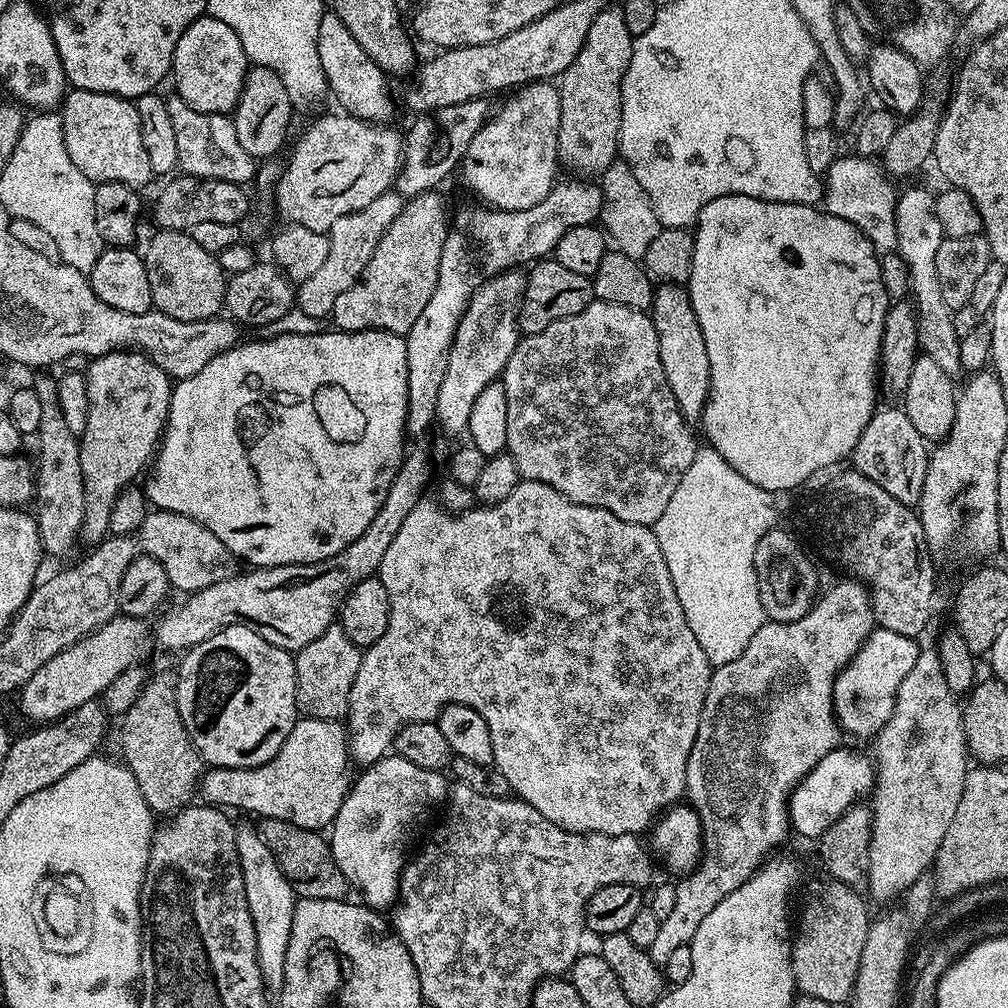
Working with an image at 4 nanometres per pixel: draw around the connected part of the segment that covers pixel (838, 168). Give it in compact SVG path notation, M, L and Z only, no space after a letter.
M839 155L824 175L822 206L824 210L850 222L863 234L877 251L895 251L897 244L896 201L897 189L885 180L879 163L870 158Z

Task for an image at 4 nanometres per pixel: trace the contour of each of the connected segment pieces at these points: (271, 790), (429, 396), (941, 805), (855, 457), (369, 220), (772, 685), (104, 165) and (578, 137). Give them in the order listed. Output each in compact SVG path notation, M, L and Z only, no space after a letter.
M305 716L297 719L294 727L290 730L290 734L286 734L286 742L282 742L282 750L278 750L278 754L274 754L274 758L270 758L270 762L266 762L257 768L214 768L209 767L207 771L200 777L198 785L198 796L205 804L211 804L214 808L221 810L233 810L237 808L240 812L249 812L252 816L260 816L264 820L281 820L282 822L290 822L294 826L302 826L303 828L315 828L317 830L324 830L331 825L332 821L336 819L338 810L342 806L342 802L346 798L348 789L352 787L354 779L354 761L348 750L348 729L339 720L323 720L322 718L310 718Z
M584 178L572 179L576 180L561 179L553 184L550 194L530 210L497 212L495 208L479 206L465 218L461 228L453 227L449 231L442 246L438 286L434 286L430 302L426 302L422 314L418 314L414 326L410 326L404 336L408 367L408 417L404 427L409 437L422 435L437 419L438 390L442 378L446 378L448 351L482 277L496 276L524 266L520 264L527 265L547 257L555 253L558 238L562 238L566 230L583 224L596 224L601 219L604 210L601 185Z
M921 647L918 658L910 669L910 674L906 674L906 678L902 678L902 686L898 686L896 705L894 706L894 714L890 718L890 722L886 722L886 726L882 726L882 730L874 738L874 744L876 744L876 754L874 753L875 787L870 793L872 837L870 838L870 858L868 859L866 889L868 888L869 892L867 892L867 895L869 897L872 895L880 904L894 899L895 896L896 899L903 897L907 888L919 876L925 875L935 865L936 855L942 846L942 838L946 838L946 830L950 830L950 822L954 822L954 810L958 810L958 802L962 802L962 790L966 786L966 774L970 767L970 753L968 751L968 743L966 742L966 734L964 733L962 708L959 703L956 705L956 700L958 700L957 693L952 692L950 686L946 686L946 674L942 672L939 651L935 647Z
M903 407L883 408L873 412L870 422L866 422L866 430L862 430L862 438L858 438L852 451L851 467L866 474L870 482L878 482L878 486L882 486L886 494L898 498L898 502L909 506L919 505L922 486L926 482L929 445L922 434L914 430Z
M395 190L382 193L370 206L362 206L362 210L346 214L334 222L334 226L326 233L330 242L330 254L326 254L326 262L322 262L322 267L314 275L305 280L299 281L294 292L294 304L304 316L309 316L312 320L320 320L331 317L334 310L334 301L341 294L346 294L354 282L366 270L366 262L370 262L370 254L374 254L374 246L390 230L390 222L398 218L405 206L405 197Z
M855 578L843 579L838 581L825 596L823 593L802 618L789 624L766 622L758 630L758 634L754 634L754 638L750 638L746 650L742 650L742 654L738 654L738 658L734 658L734 662L726 662L713 671L710 678L710 690L706 690L706 706L702 706L702 722L698 722L698 738L694 738L694 746L690 750L690 758L686 766L686 786L684 787L687 803L697 812L697 816L701 820L703 852L700 855L699 864L681 879L684 881L679 881L676 884L674 911L658 926L658 935L656 935L654 946L650 949L652 961L658 966L663 966L668 955L674 950L678 950L678 946L691 945L694 934L698 934L698 926L702 926L702 921L706 919L706 914L710 914L710 910L714 910L714 906L718 906L718 902L722 902L722 898L726 898L726 894L734 894L734 890L738 890L738 886L742 886L742 882L750 879L759 870L760 865L779 849L776 847L787 838L788 834L790 835L788 804L796 785L814 770L826 754L841 747L842 729L839 720L836 719L836 707L832 705L836 678L840 671L852 661L852 657L860 649L860 645L867 640L868 635L877 627L876 615L872 609L872 597L868 589Z
M72 88L62 101L62 115L66 154L70 154L70 162L74 162L74 166L78 166L78 170L82 170L86 178L90 178L96 184L118 181L137 190L143 189L142 186L153 179L154 173L150 170L150 158L147 157L146 146L142 141L141 122L133 101L94 90Z
M606 6L590 22L586 42L578 58L560 77L560 125L558 126L559 163L573 168L584 178L596 178L618 159L622 126L622 82L632 57L633 37L626 30L622 7Z

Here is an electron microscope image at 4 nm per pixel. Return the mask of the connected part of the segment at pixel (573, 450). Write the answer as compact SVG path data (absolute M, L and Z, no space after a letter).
M595 299L590 306L586 306L586 310L582 310L582 314L570 314L570 318L550 322L546 330L530 332L521 338L514 354L510 354L506 362L502 383L506 390L506 451L514 458L514 462L518 462L518 470L523 479L542 482L558 490L558 494L570 498L570 502L610 510L614 518L622 518L622 522L654 526L658 518L662 518L674 489L678 487L678 482L682 482L682 474L686 474L686 470L690 470L690 462L694 462L698 443L688 429L691 428L689 421L685 420L674 398L674 390L670 390L670 382L666 382L666 370L662 370L662 354L658 354L658 334L647 311Z

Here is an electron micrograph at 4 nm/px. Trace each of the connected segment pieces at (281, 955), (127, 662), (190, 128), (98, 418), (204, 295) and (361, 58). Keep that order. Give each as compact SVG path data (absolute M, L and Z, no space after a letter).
M240 824L236 830L236 849L242 870L242 882L246 894L246 906L254 922L254 934L258 942L258 970L262 970L264 987L269 993L278 994L286 978L286 950L290 946L290 930L294 926L294 910L298 903L296 891L282 874L282 866L259 831L248 824Z
M117 614L113 620L106 622L96 632L81 638L77 644L54 654L46 666L40 667L19 689L20 712L31 723L43 726L49 722L69 716L76 708L86 702L103 697L106 686L130 666L140 664L148 652L150 628L143 619Z
M175 94L169 95L167 101L170 110L170 122L174 125L174 134L178 141L178 168L183 175L214 178L222 182L234 182L241 186L251 185L255 181L258 171L257 157L246 154L242 142L238 142L238 130L234 130L231 115L199 112L190 106L186 106L186 102Z
M117 350L97 356L89 363L88 397L90 414L86 430L80 435L84 517L80 540L95 546L109 535L104 516L110 516L114 498L140 471L149 467L168 422L168 403L173 381L149 356L135 350Z
M156 230L153 233L148 249L143 249L142 252L146 266L146 278L150 278L153 309L170 318L178 318L178 322L198 322L219 317L224 308L224 289L226 287L226 274L222 270L219 259L213 253L202 250L202 246L198 246L198 242L194 242L191 232Z
M330 10L325 11L322 22L318 22L318 58L322 62L324 77L328 83L327 91L336 95L343 111L359 120L368 120L372 124L387 125L396 112L392 101L392 92L388 89L389 77L374 61L354 42L354 34L346 30L346 22L335 16Z

